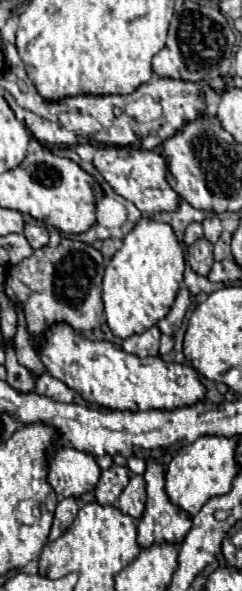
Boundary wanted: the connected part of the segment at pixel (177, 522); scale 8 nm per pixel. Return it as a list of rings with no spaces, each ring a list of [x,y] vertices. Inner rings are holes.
[[[150,459],[146,463],[146,511],[138,521],[138,545],[142,549],[148,549],[156,543],[170,543],[170,541],[182,541],[186,533],[192,527],[192,521],[188,515],[170,503],[166,491],[164,491],[164,471],[162,465]]]

